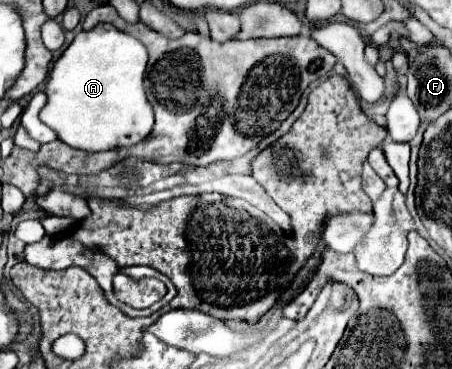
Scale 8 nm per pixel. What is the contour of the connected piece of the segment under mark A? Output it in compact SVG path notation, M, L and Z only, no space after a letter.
M100 23L92 31L80 31L76 39L70 43L70 47L54 63L48 75L46 83L48 103L42 109L40 119L52 129L56 129L58 139L82 151L108 151L142 141L154 127L152 105L148 105L144 93L146 63L148 63L146 47L136 37L116 29L110 23Z

